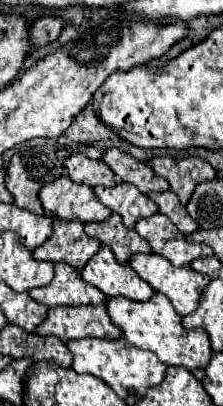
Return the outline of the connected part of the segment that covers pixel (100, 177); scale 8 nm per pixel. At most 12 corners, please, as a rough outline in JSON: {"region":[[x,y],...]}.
{"region":[[72,154],[64,162],[68,178],[90,188],[116,184],[102,160]]}

